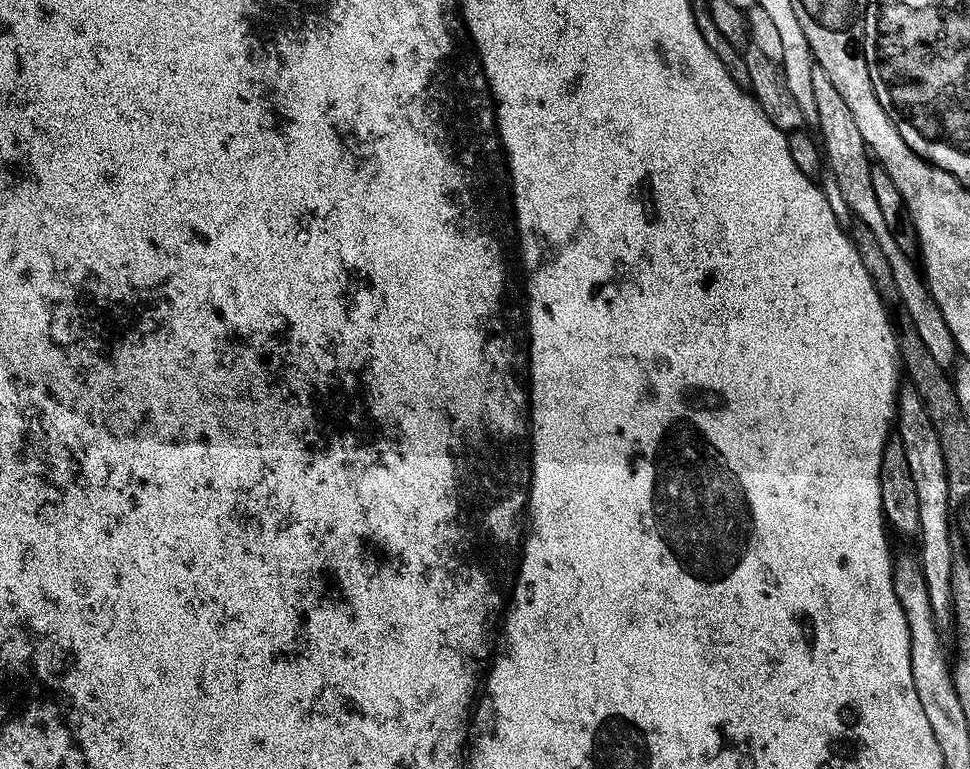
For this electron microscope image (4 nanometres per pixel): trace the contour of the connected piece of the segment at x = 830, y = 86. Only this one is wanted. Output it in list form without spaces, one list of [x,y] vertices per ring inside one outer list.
[[[818,67],[813,71],[813,89],[816,111],[814,127],[820,131],[820,140],[824,143],[824,160],[828,163],[825,164],[826,170],[834,174],[834,182],[838,182],[838,190],[842,190],[842,198],[846,198],[846,206],[850,206],[852,216],[871,230],[874,238],[882,242],[884,250],[897,253],[892,230],[886,226],[886,218],[882,218],[882,206],[878,206],[878,194],[874,194],[874,186],[870,182],[873,169],[870,149],[864,145],[864,139],[854,123],[854,117],[850,115],[850,109],[846,106],[842,94],[838,94],[834,82],[830,82],[830,78],[826,78],[826,74]]]

